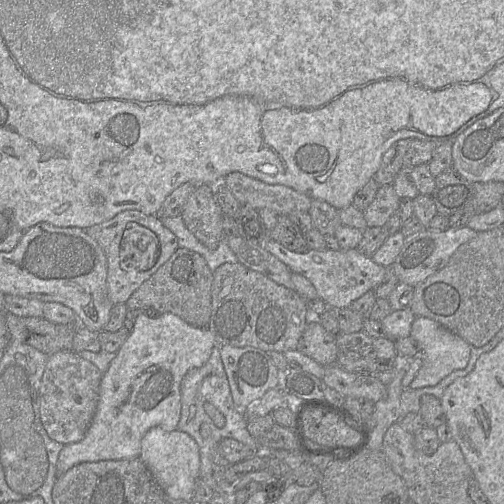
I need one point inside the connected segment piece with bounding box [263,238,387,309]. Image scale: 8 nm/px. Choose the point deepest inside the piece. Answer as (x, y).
(341, 276)

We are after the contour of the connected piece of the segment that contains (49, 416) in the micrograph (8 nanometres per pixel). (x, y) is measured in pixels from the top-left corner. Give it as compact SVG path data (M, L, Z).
M73 350L48 355L39 385L40 419L47 435L63 445L82 440L94 416L103 372Z

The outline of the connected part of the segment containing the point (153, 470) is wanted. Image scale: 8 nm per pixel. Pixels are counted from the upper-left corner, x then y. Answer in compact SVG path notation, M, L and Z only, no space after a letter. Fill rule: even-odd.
M153 427L141 440L139 458L170 498L191 502L195 482L200 475L199 448L192 437L180 430L166 431L160 427Z

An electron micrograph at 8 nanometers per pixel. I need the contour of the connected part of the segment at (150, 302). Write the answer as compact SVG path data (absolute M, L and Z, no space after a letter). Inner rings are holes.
M178 247L172 256L126 301L128 309L155 309L160 314L172 313L188 324L208 327L212 306L212 282L214 271L211 271L206 260L198 253Z

